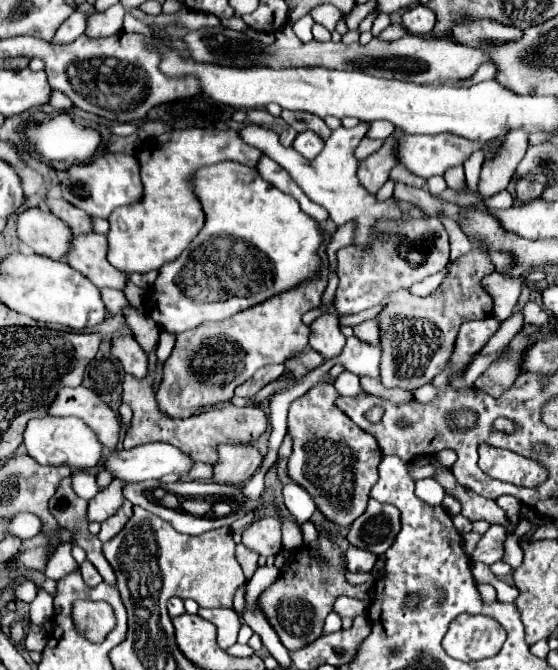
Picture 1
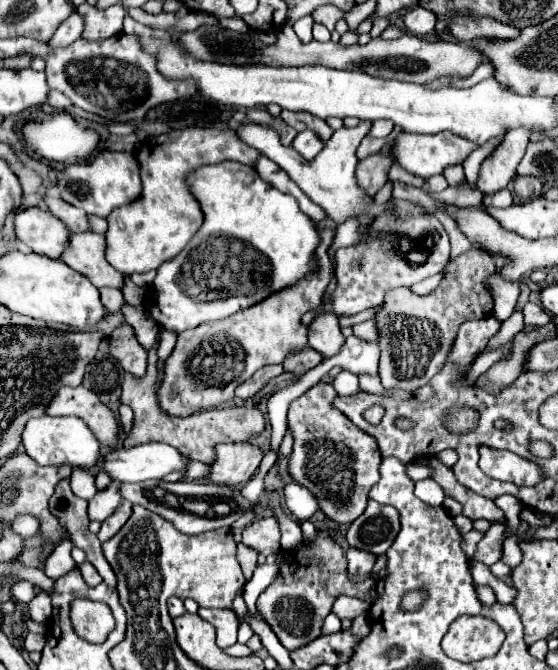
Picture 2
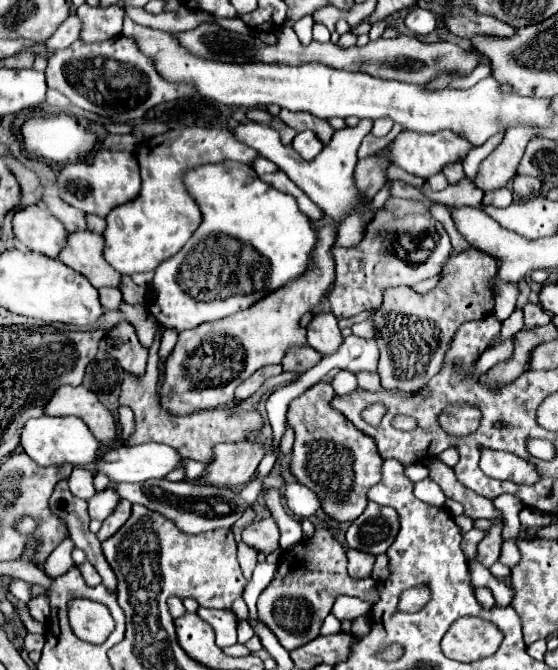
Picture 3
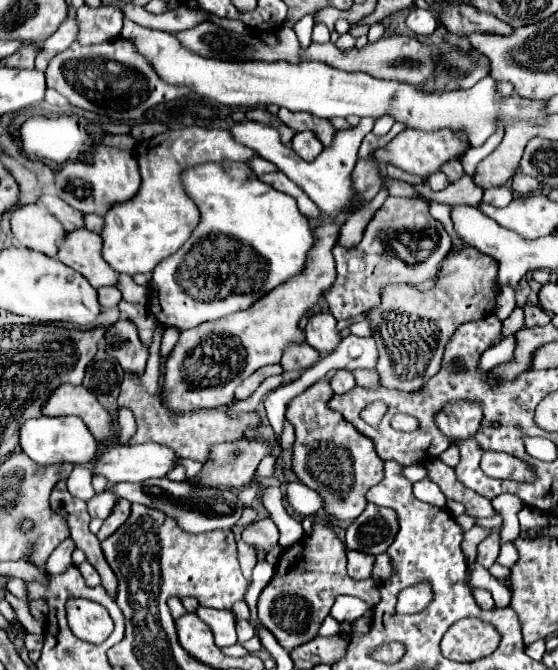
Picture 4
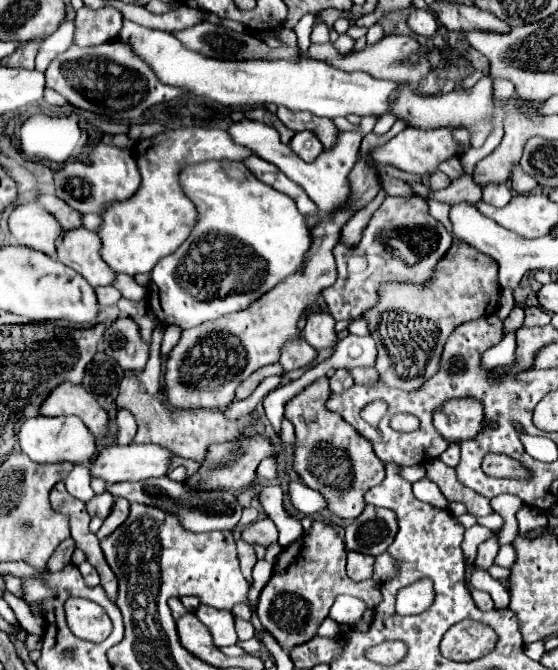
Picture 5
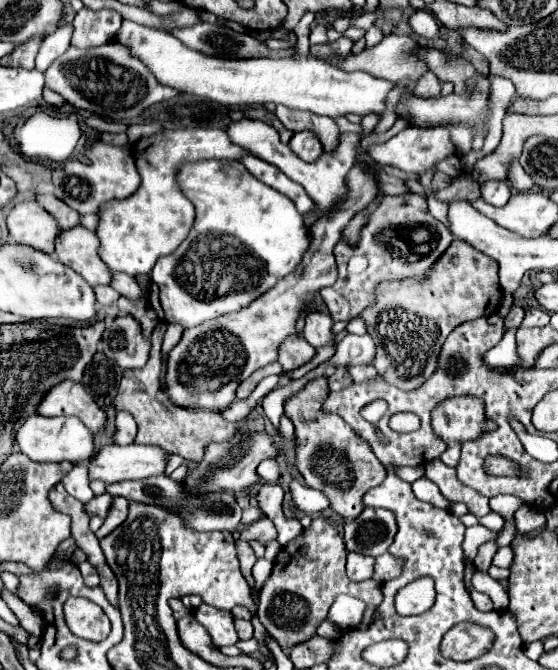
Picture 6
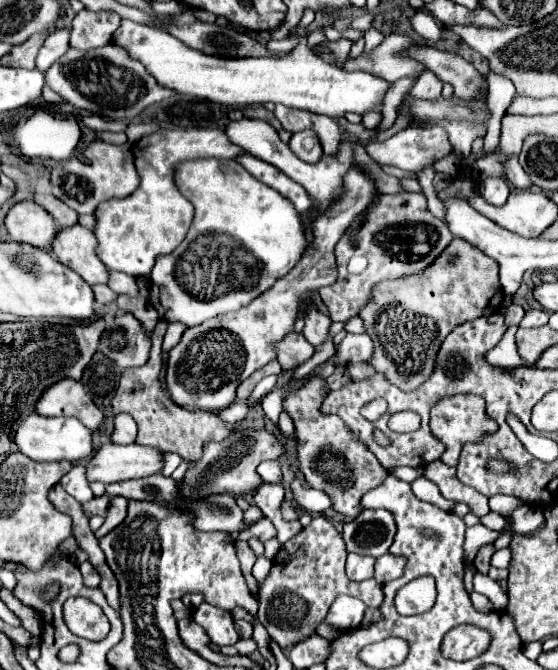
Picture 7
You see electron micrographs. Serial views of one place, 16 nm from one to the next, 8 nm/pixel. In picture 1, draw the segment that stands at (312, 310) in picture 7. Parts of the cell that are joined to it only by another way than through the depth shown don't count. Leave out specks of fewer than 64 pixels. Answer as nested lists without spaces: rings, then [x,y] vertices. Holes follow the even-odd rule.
[[[322,316],[310,326],[310,330],[310,348],[322,354],[326,360],[336,358],[342,352],[346,336],[338,328],[338,318]]]

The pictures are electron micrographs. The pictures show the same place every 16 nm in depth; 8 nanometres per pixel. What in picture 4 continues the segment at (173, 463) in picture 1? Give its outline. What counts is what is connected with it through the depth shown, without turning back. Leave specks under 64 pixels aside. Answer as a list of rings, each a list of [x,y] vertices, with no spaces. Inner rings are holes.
[[[140,444],[140,446],[108,446],[102,454],[100,460],[96,460],[96,464],[92,466],[92,474],[98,476],[106,476],[110,484],[118,484],[118,482],[142,482],[148,478],[164,478],[170,470],[174,470],[178,466],[178,454],[164,446],[164,444]]]

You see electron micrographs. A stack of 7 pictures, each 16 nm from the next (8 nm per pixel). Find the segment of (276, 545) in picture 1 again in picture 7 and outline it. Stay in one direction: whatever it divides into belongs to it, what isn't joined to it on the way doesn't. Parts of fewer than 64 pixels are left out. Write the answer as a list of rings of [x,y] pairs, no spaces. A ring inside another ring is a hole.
[[[262,518],[256,524],[250,524],[246,530],[239,532],[237,540],[248,541],[250,538],[258,538],[260,542],[266,542],[270,538],[276,538],[276,528],[268,518]]]

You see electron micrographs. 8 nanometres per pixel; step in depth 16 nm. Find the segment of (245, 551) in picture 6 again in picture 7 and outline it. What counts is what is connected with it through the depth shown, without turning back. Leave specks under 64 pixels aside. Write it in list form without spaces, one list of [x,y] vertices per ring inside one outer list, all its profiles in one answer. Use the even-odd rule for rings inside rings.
[[[242,540],[236,542],[236,550],[238,550],[238,560],[242,564],[242,574],[244,574],[246,582],[248,582],[248,588],[250,588],[252,594],[256,594],[256,580],[252,576],[252,566],[256,562],[256,556],[254,556],[252,548],[248,546],[248,542],[242,542]]]

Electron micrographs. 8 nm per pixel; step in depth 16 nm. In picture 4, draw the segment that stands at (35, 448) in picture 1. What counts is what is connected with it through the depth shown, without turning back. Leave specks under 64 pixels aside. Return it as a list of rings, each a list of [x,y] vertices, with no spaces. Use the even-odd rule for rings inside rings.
[[[40,416],[24,422],[20,430],[20,446],[22,450],[38,464],[92,464],[98,456],[98,442],[92,436],[92,432],[86,428],[86,424],[76,416],[64,416],[64,418],[50,418]]]

